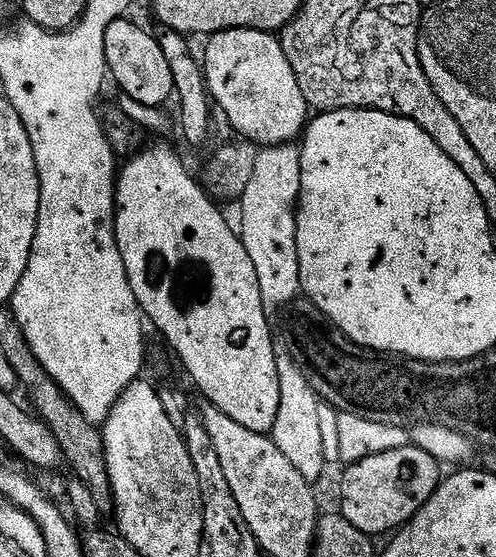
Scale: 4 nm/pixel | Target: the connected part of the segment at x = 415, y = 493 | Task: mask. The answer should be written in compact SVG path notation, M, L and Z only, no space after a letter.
M411 443L372 455L349 466L343 475L343 503L340 516L352 527L371 535L393 534L409 521L432 499L444 480L443 466L428 451Z

